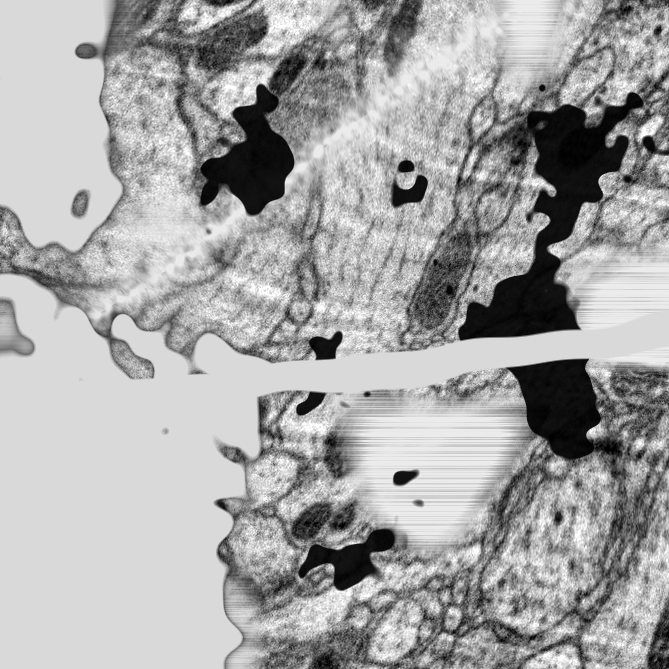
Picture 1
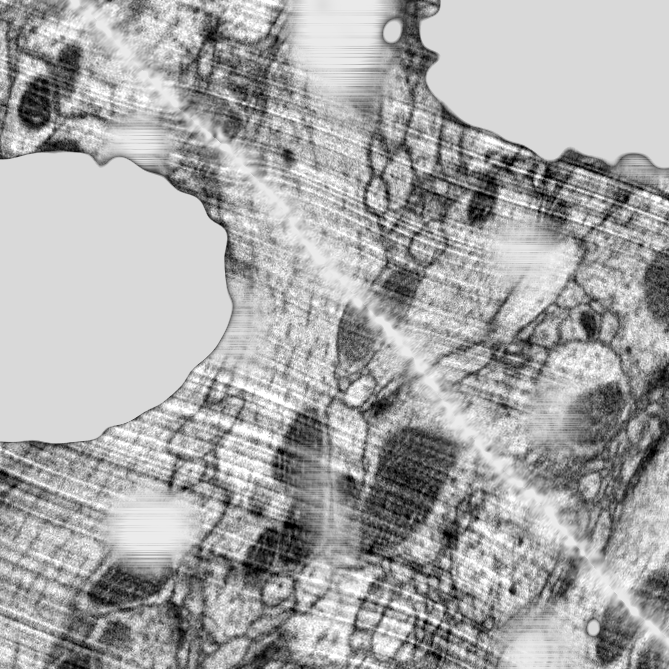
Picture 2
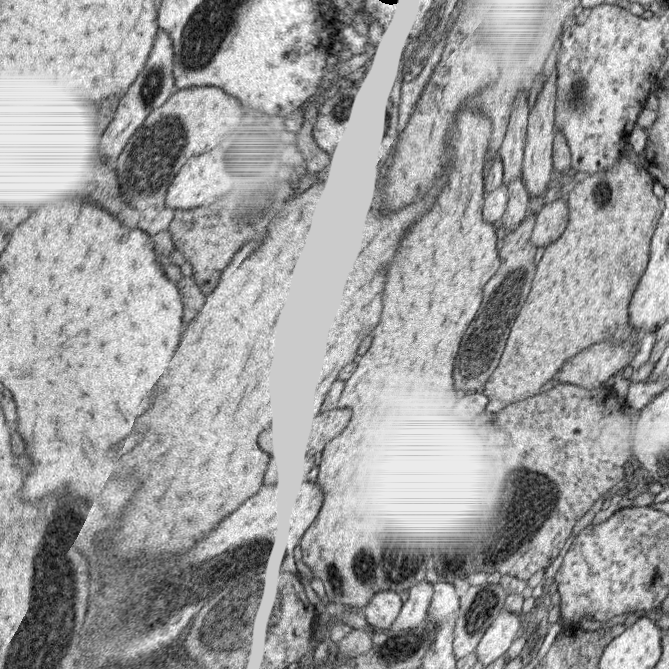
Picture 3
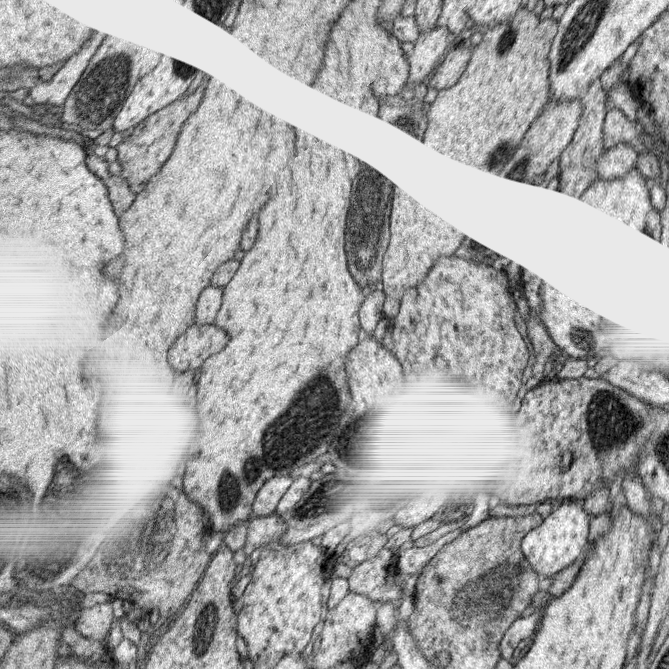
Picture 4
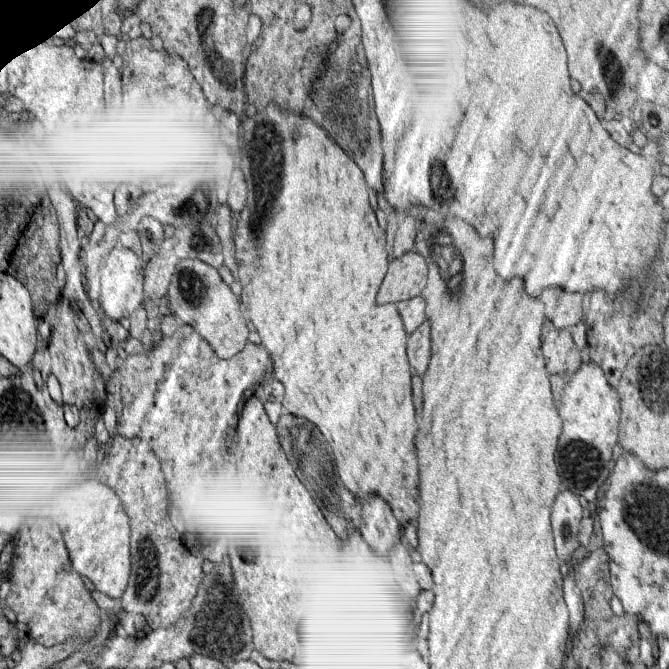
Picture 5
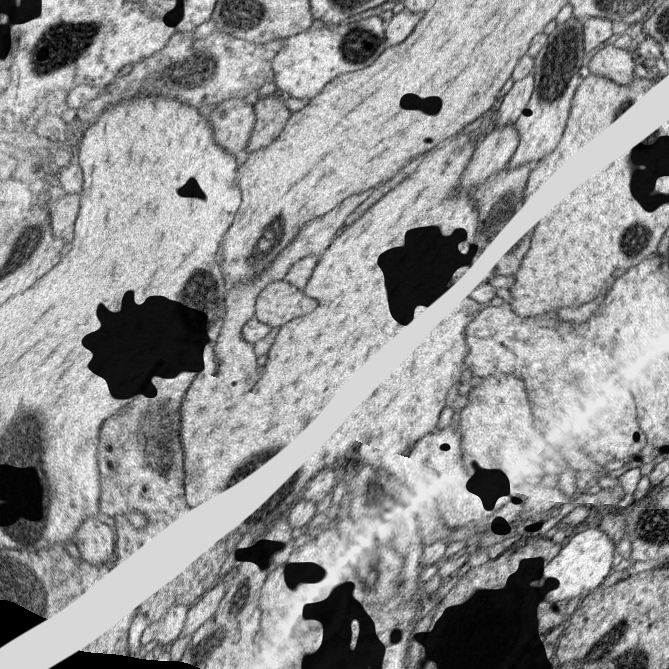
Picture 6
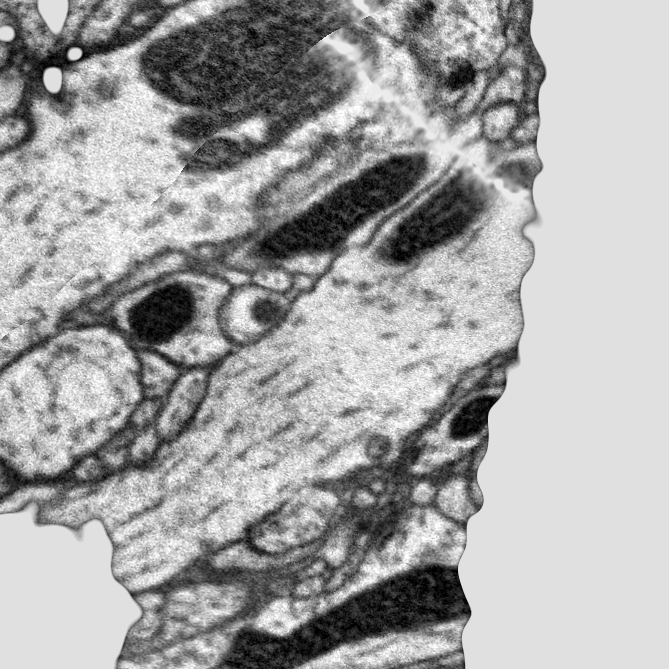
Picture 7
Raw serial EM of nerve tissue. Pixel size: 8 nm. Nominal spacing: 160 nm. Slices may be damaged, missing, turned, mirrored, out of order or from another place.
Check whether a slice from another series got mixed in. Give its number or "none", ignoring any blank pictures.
7

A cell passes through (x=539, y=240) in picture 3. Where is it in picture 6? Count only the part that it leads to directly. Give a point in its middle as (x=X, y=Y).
(x=617, y=65)

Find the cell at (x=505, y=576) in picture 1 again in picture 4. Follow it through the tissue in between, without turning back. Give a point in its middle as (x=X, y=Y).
(x=607, y=427)

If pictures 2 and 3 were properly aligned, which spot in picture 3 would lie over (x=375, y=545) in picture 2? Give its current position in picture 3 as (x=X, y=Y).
(x=472, y=571)

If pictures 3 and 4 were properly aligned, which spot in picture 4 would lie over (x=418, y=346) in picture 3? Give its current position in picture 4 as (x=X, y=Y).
(x=304, y=238)

